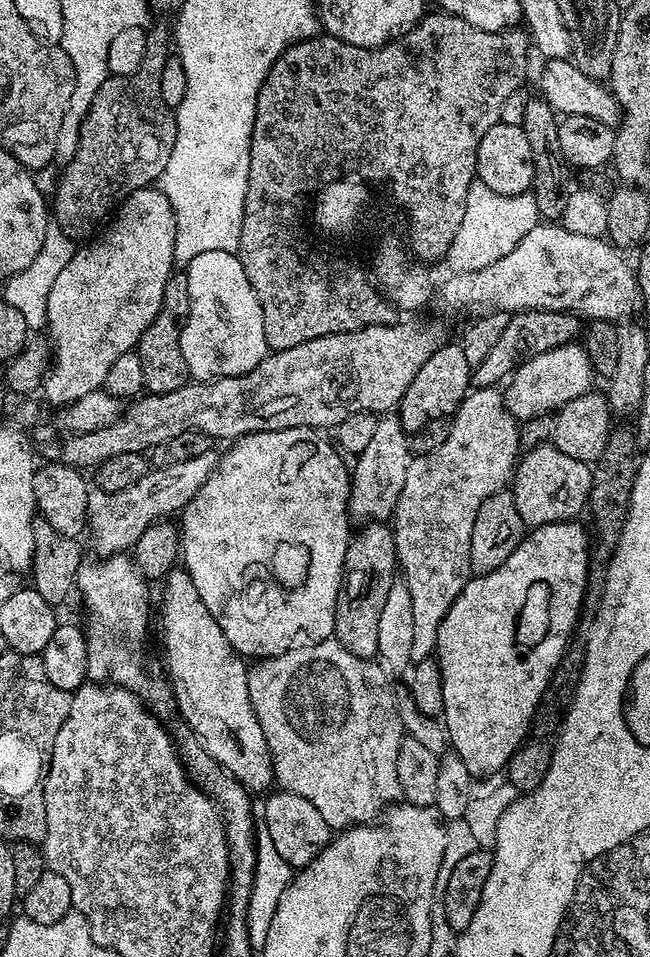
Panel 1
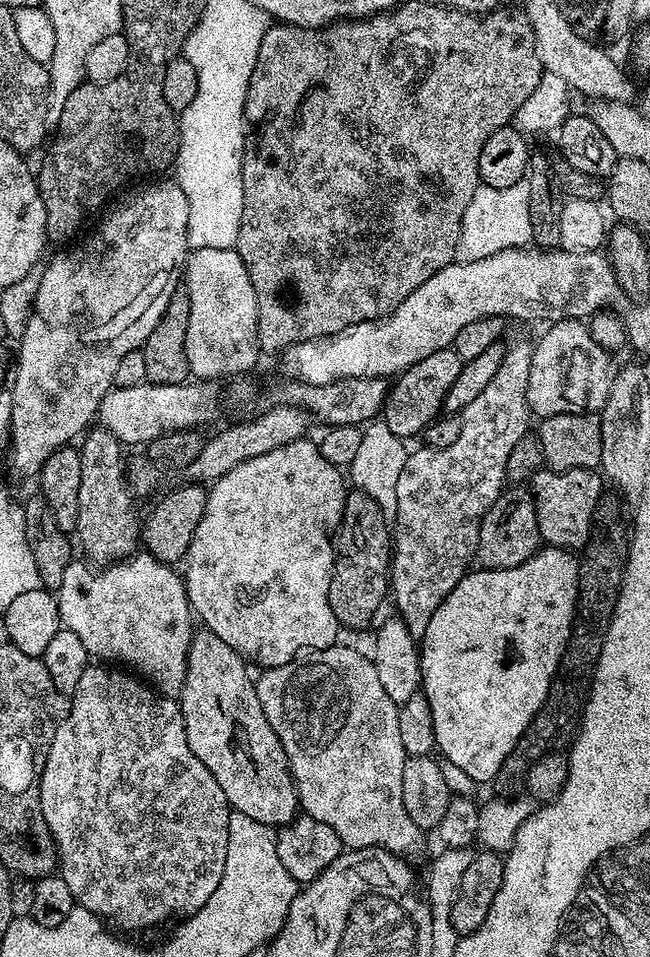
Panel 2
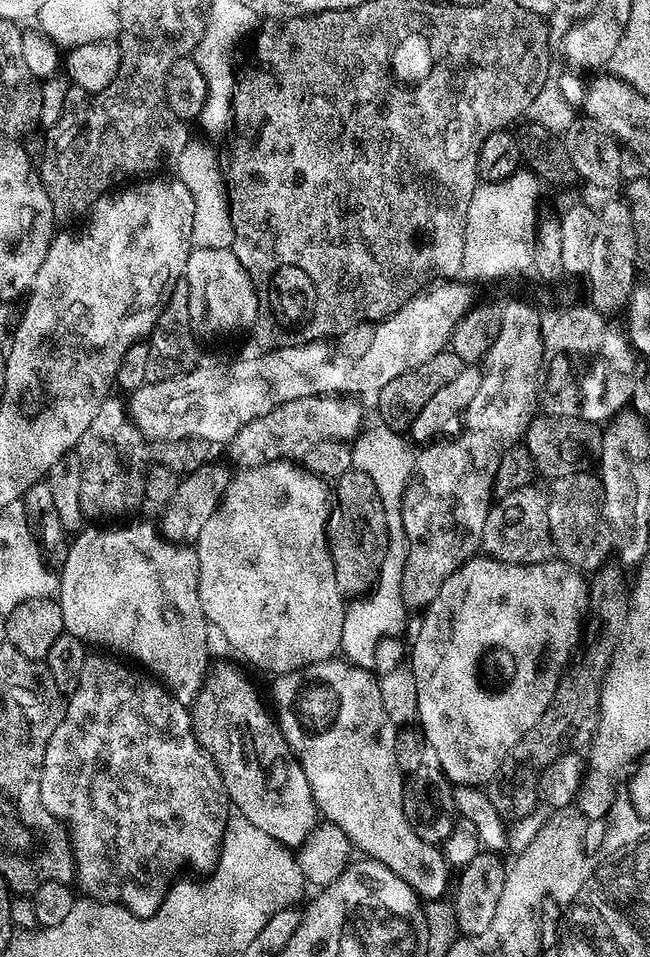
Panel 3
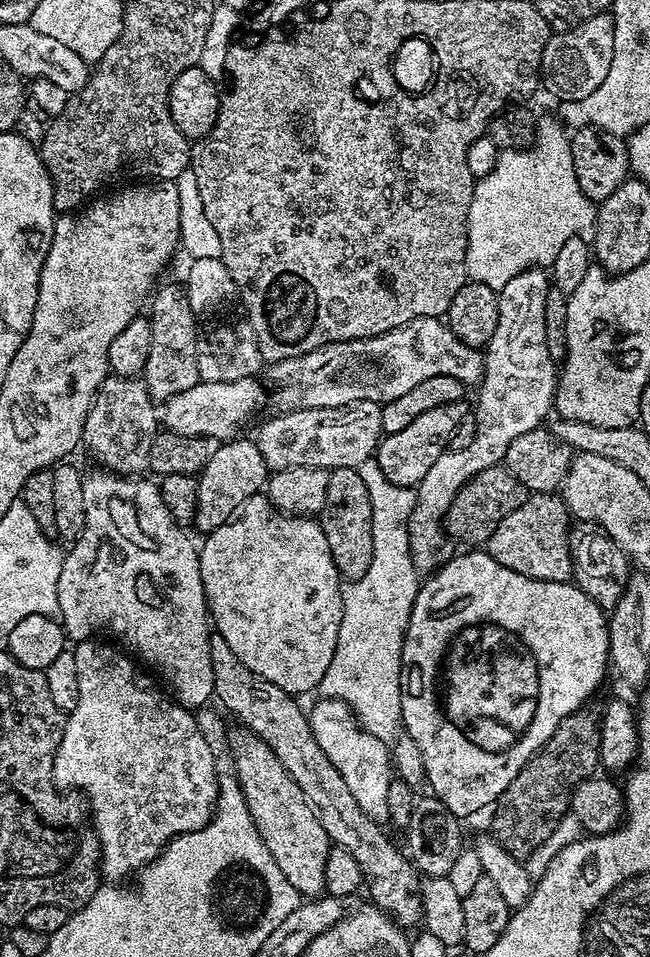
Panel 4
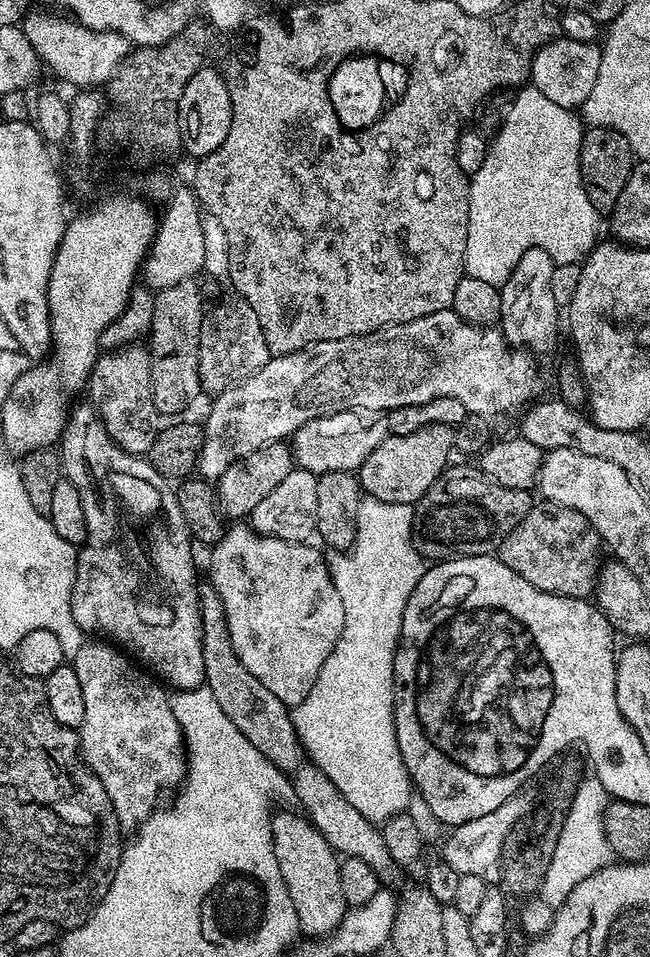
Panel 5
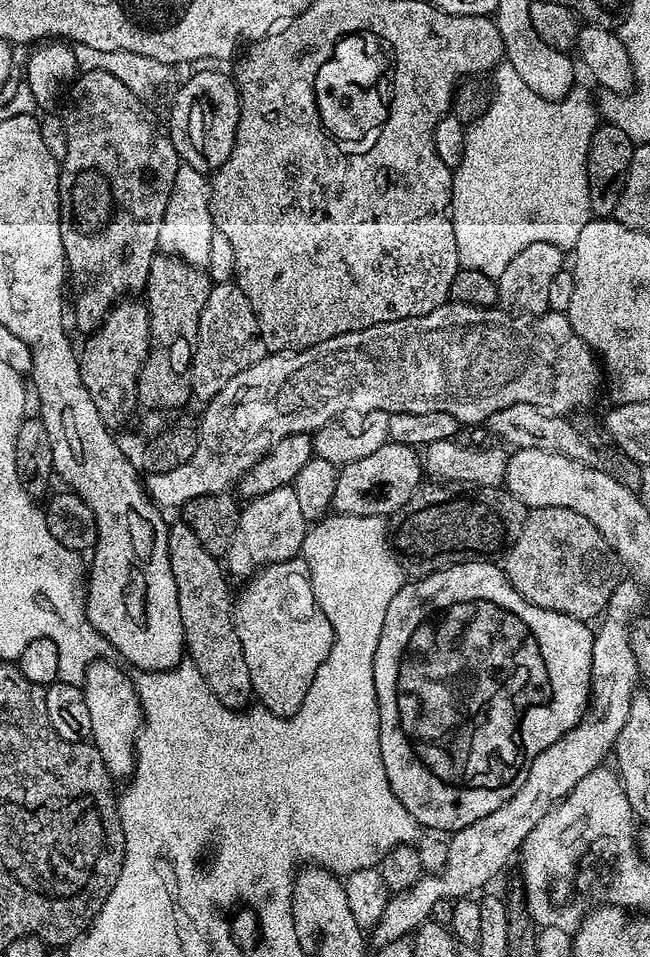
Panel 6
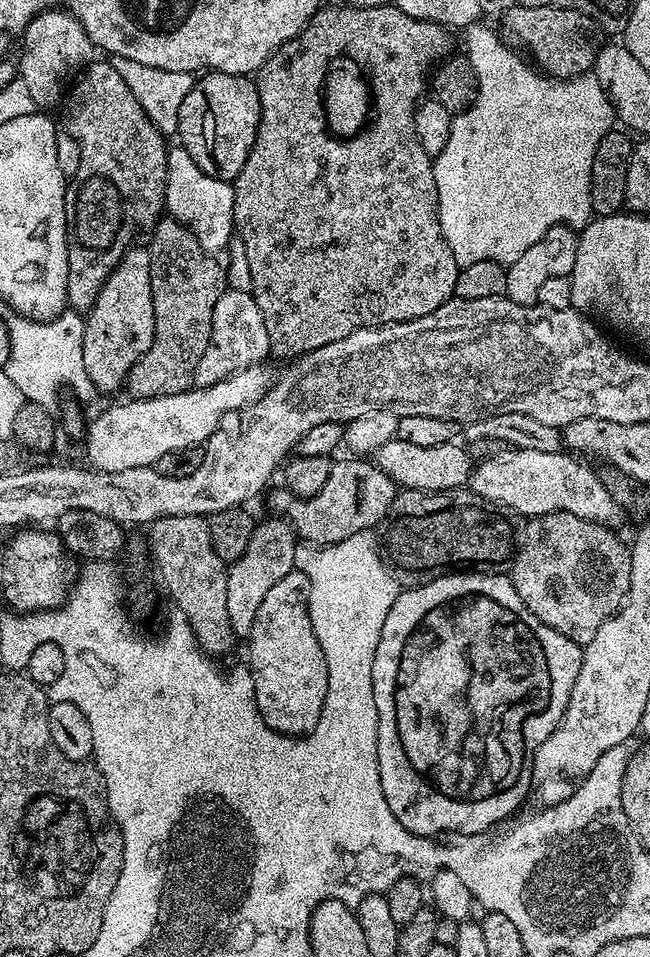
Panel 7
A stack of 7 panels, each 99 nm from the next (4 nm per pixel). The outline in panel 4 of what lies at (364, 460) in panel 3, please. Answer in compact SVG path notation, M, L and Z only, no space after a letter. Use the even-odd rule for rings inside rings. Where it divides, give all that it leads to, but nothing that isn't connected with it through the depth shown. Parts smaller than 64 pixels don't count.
M375 459L362 462L358 469L362 482L366 482L366 490L372 503L372 537L374 538L374 554L370 562L370 570L362 574L362 578L345 583L342 588L342 626L338 626L338 646L334 650L334 658L330 658L330 670L322 678L318 689L324 698L335 698L349 705L367 732L380 740L392 742L396 740L402 728L400 719L400 659L404 635L410 622L410 610L414 606L414 598L422 583L421 573L416 571L410 550L408 537L408 519L416 505L416 488L403 488L386 478L376 465Z

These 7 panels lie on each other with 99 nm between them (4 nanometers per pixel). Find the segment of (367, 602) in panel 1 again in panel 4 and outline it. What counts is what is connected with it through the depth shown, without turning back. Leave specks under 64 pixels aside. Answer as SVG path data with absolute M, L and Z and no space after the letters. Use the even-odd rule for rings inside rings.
M334 468L329 471L326 502L324 509L318 513L318 519L326 534L326 542L330 542L332 557L341 577L348 582L362 578L362 574L370 570L374 554L374 538L370 494L366 490L366 482L362 482L357 469Z

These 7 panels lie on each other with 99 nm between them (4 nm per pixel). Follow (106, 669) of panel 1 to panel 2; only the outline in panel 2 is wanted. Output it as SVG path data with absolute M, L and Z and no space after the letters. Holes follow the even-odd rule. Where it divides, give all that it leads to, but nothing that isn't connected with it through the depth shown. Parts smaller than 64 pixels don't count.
M99 426L93 427L83 440L84 445L78 448L82 483L78 486L78 522L74 536L78 544L80 539L83 555L93 565L107 566L126 560L137 551L142 524L138 516L136 520L136 512L132 509L134 497L128 487L125 445Z

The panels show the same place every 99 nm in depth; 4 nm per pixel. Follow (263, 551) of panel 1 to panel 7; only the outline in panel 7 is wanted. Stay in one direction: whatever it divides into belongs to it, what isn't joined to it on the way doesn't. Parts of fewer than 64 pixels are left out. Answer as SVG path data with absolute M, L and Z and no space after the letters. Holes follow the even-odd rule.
M293 570L274 586L270 586L254 626L252 643L252 672L254 698L266 726L284 736L299 738L312 732L322 714L326 698L328 671L322 646L312 633L312 619L306 603L308 578L303 572Z

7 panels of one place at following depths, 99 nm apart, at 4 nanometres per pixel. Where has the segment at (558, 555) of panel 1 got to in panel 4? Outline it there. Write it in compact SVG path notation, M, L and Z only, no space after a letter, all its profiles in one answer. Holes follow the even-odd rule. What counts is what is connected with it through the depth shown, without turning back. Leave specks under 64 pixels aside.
M464 550L461 554L453 555L452 559L447 560L439 570L431 573L421 583L418 594L414 598L414 606L410 610L410 622L408 629L404 635L404 645L402 646L402 658L400 659L400 719L402 721L402 728L405 733L408 733L410 738L418 744L418 750L422 754L422 762L425 764L425 774L427 776L427 787L432 787L431 795L441 800L446 807L459 818L465 816L472 816L475 812L480 812L484 807L495 805L499 800L500 795L506 790L506 786L510 786L510 782L514 782L514 778L518 778L518 774L526 766L526 762L530 762L530 758L539 752L542 745L552 737L554 730L558 730L558 726L567 716L573 716L576 712L581 711L585 707L584 704L596 692L596 687L603 682L604 676L606 680L606 673L609 671L610 665L608 663L608 616L605 609L599 608L593 600L590 599L583 592L582 589L577 588L575 583L563 580L562 582L542 582L538 578L526 578L526 574L518 574L514 570L506 570L506 566L502 566L498 562L494 562L494 558L488 555L484 550Z

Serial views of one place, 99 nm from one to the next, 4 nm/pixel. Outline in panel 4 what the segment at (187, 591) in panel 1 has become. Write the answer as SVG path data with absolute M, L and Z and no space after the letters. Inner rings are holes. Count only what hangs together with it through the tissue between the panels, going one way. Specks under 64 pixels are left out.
M243 726L228 736L228 748L232 751L232 768L236 781L240 783L240 795L246 798L250 818L254 818L255 835L266 842L266 850L274 854L278 870L286 874L286 882L294 886L304 898L319 898L325 895L326 864L330 841L316 812L306 802L306 794L298 790L298 782L290 778L286 766L278 762L274 750Z

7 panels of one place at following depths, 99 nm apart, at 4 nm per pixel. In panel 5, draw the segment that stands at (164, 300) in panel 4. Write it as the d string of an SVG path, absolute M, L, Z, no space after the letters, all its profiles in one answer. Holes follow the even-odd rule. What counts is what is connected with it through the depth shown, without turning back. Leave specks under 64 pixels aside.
M195 279L186 282L178 282L178 286L170 286L169 288L161 288L155 293L156 301L154 302L154 322L150 333L150 355L152 357L152 369L150 370L150 382L152 383L152 397L154 398L154 410L161 417L172 416L168 418L176 418L179 412L184 412L196 400L196 395L201 395L200 379L198 378L198 346L200 345L200 327L202 326L202 318L204 317L206 300L200 297L200 288L196 285Z

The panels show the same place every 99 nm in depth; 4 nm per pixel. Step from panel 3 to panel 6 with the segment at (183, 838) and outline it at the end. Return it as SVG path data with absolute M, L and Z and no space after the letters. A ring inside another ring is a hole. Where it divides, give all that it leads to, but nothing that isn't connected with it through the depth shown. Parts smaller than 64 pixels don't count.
M108 658L89 664L82 687L86 707L90 709L91 743L102 754L102 762L106 762L106 770L112 777L128 778L136 766L136 735L144 723L144 712L140 709L140 695L136 693L133 677L128 677L123 672L125 669L116 664L111 664Z

